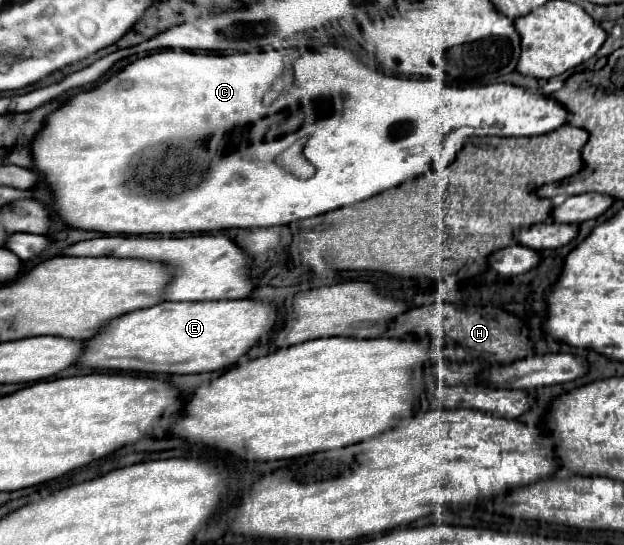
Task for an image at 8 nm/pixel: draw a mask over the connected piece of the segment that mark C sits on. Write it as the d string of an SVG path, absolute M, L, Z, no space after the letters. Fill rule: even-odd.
M319 47L319 49L279 49L279 51L255 51L255 53L235 53L235 55L203 55L203 53L189 53L189 51L161 51L161 53L153 53L147 55L143 59L133 61L131 65L127 65L123 71L119 71L117 75L113 75L111 79L107 79L105 83L101 83L99 87L91 89L91 91L83 91L79 95L75 95L73 99L69 99L63 107L59 107L53 115L49 115L45 127L37 133L35 141L33 141L33 159L35 159L35 167L37 171L41 171L53 191L55 197L55 211L57 215L71 227L77 229L87 229L87 231L101 231L101 233L125 233L125 235L175 235L175 233L203 233L203 231L219 231L219 229L229 229L229 227L273 227L273 225L289 225L291 221L301 221L307 217L315 217L345 205L353 205L359 201L365 201L377 193L389 191L397 185L403 185L405 181L417 179L419 175L427 173L427 169L433 169L437 159L445 153L445 137L449 133L455 135L457 145L463 147L463 141L467 137L485 137L485 135L545 135L551 133L555 129L559 129L561 125L567 125L571 119L571 113L559 105L559 101L555 101L547 91L539 89L525 89L525 87L517 87L511 83L493 83L493 85L481 85L481 87L447 87L447 85L437 85L429 79L421 79L421 81L413 81L413 79L399 79L399 77L389 77L383 75L381 71L369 67L367 63L363 63L355 53L343 49L343 47ZM281 79L291 79L289 85L281 87L281 91L277 93L277 97L265 105L265 95L275 87L277 81ZM319 97L329 97L333 101L333 115L331 117L321 117L321 121L313 121L311 125L299 125L297 129L291 129L287 133L279 133L275 139L269 141L261 141L261 143L243 143L239 141L241 131L249 129L255 121L265 119L269 115L277 115L279 109L291 109L297 107L303 101L313 101ZM223 133L223 135L231 135L231 139L235 141L235 147L229 151L217 151L217 155L211 157L211 163L207 167L207 171L203 173L201 181L191 187L181 191L179 195L169 195L169 197L147 197L145 193L139 193L137 187L139 183L135 181L135 165L141 157L143 151L147 151L147 147L157 147L157 145L165 145L165 147L175 147L181 139L187 139L195 145L207 147L211 137ZM303 139L303 157L315 167L315 175L311 179L295 179L293 175L285 175L285 171L279 169L279 165L275 165L275 157L291 147L293 143Z

